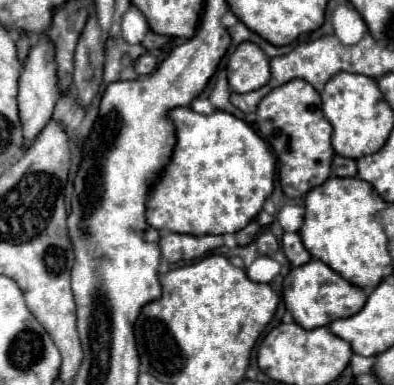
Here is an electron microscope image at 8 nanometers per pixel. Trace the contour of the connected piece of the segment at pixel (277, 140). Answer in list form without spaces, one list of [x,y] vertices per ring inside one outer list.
[[[290,80],[288,84],[274,88],[258,104],[256,116],[262,138],[278,156],[278,174],[286,196],[302,198],[306,192],[330,178],[334,158],[334,148],[330,144],[332,124],[322,114],[320,94],[306,80]]]

